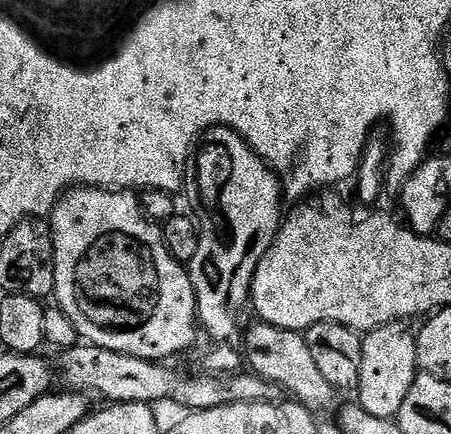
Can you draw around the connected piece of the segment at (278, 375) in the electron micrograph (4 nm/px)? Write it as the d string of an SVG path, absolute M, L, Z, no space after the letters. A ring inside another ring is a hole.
M257 320L255 324L249 329L247 326L242 337L242 341L248 344L247 368L271 386L281 385L288 392L289 398L299 401L317 415L323 415L327 409L335 410L338 391L333 385L326 383L322 371L318 371L318 366L310 355L310 347L306 343L304 333L294 329L274 327L262 320Z

